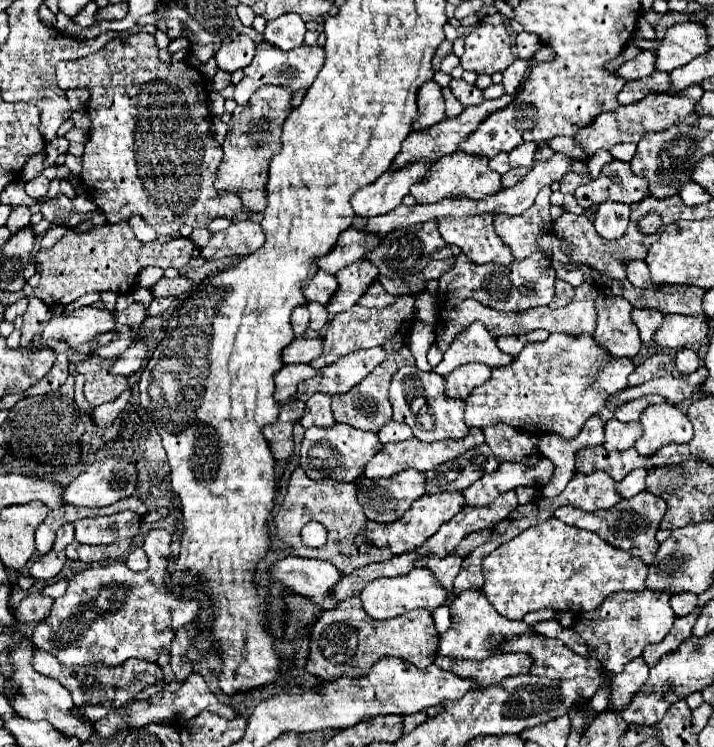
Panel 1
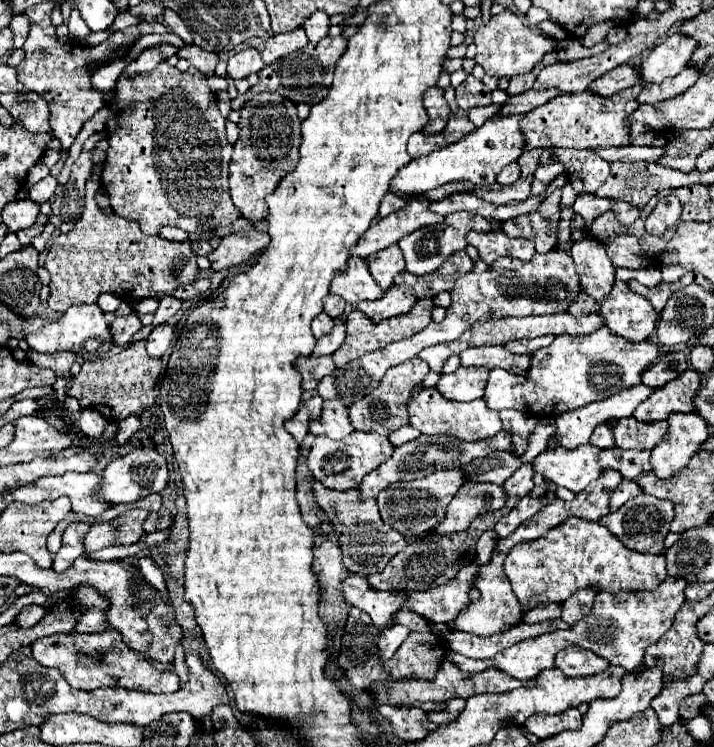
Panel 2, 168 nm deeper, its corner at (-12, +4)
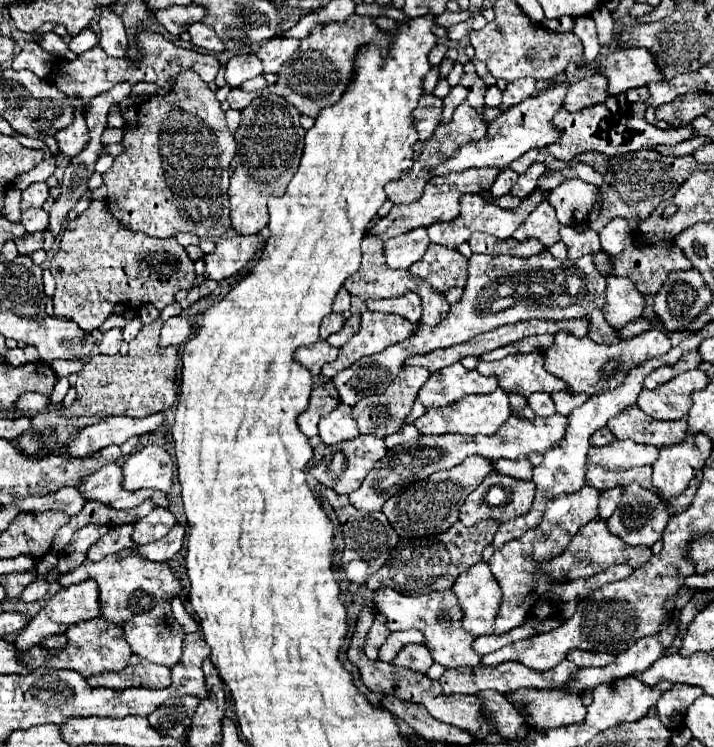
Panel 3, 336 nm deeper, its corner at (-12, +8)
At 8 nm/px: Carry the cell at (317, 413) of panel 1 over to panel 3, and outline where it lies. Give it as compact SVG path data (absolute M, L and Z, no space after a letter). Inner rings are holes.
M340 404L336 410L326 414L324 418L320 418L320 424L318 424L320 426L320 438L326 446L354 440L360 434L350 410L352 408L348 404Z

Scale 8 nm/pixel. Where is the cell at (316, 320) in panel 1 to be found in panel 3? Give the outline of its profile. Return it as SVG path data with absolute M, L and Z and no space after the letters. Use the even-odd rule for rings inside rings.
M340 288L338 296L334 300L334 312L336 314L344 314L348 308L350 308L350 294L348 294L346 288Z

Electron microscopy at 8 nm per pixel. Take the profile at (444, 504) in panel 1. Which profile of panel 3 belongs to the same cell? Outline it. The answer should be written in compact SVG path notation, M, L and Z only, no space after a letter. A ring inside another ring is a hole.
M490 474L488 478L484 478L484 482L472 492L468 494L462 510L460 510L460 522L464 526L474 526L476 522L480 520L496 520L496 522L508 522L516 516L524 516L530 506L532 506L532 500L534 500L534 492L536 492L536 486L532 480L518 480L518 478L512 478L512 476L504 476L504 474ZM496 490L498 492L498 498L488 498L488 494Z

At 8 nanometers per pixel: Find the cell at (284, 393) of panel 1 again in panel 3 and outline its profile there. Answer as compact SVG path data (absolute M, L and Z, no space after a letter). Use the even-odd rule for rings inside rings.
M318 340L318 342L314 342L312 346L304 346L302 350L298 350L298 352L296 352L296 360L298 360L300 364L308 366L308 370L310 370L314 376L320 376L322 364L336 360L338 352L340 352L338 348L330 346L330 344L324 342L324 340Z

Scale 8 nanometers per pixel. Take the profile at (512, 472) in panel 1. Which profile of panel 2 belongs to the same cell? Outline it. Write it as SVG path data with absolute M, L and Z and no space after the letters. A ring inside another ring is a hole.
M584 444L574 450L560 446L556 450L544 450L542 454L538 454L532 460L532 468L546 480L576 494L600 476L602 468L598 466L598 452L600 448L592 444Z

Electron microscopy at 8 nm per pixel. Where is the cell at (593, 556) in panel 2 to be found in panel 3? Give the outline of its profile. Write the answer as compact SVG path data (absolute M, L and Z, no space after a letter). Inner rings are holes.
M596 518L592 522L588 522L586 526L582 526L576 534L576 538L568 544L566 552L562 552L560 556L552 558L548 564L542 566L542 570L554 580L554 582L568 582L568 580L576 580L576 578L588 578L594 576L614 564L628 564L632 568L642 566L644 562L648 562L648 558L652 556L650 548L646 546L628 546L626 542L622 542L620 538L616 538L604 520Z

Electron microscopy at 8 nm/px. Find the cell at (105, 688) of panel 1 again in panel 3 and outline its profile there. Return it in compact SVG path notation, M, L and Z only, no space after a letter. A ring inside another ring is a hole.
M132 656L126 670L120 674L100 674L96 678L88 678L90 686L108 686L108 688L164 688L170 686L170 668L144 660L140 656Z

